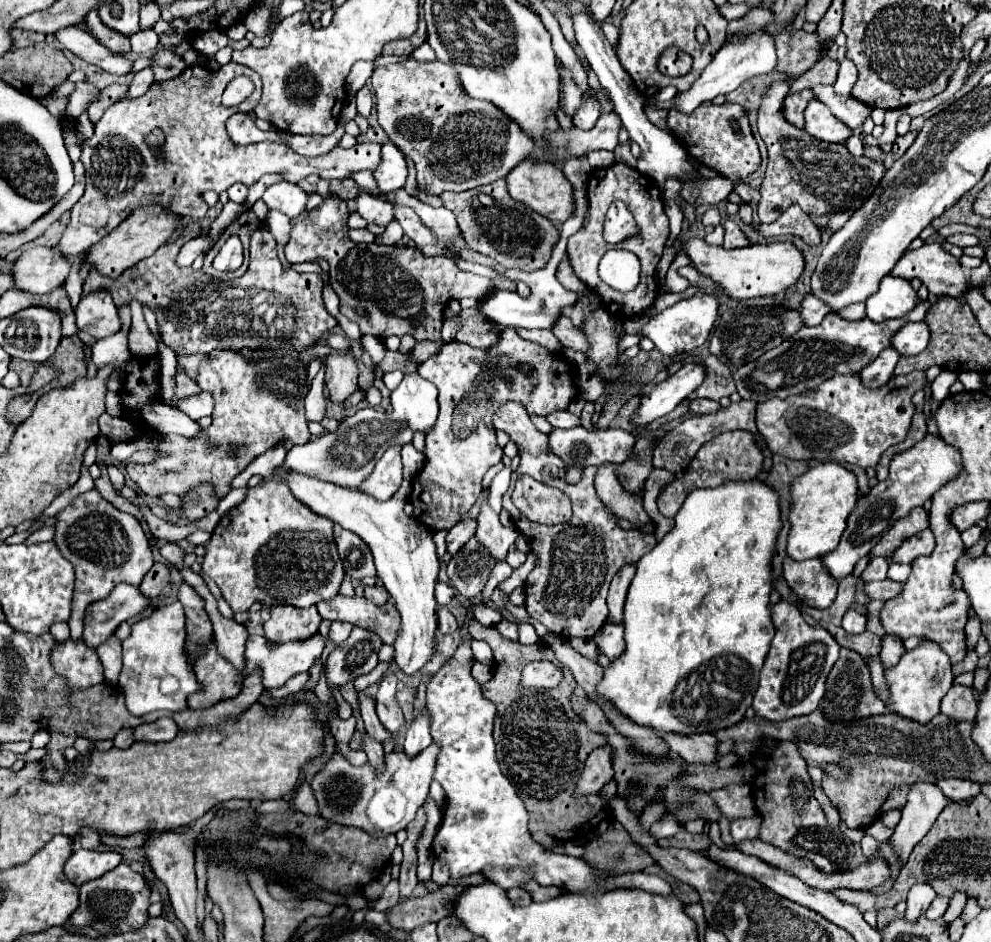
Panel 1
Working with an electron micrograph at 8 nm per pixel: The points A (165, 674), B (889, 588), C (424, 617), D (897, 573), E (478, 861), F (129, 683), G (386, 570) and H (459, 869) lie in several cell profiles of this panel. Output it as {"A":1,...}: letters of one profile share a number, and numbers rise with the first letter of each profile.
{"A":1,"B":2,"C":3,"D":4,"E":5,"F":1,"G":3,"H":5}

